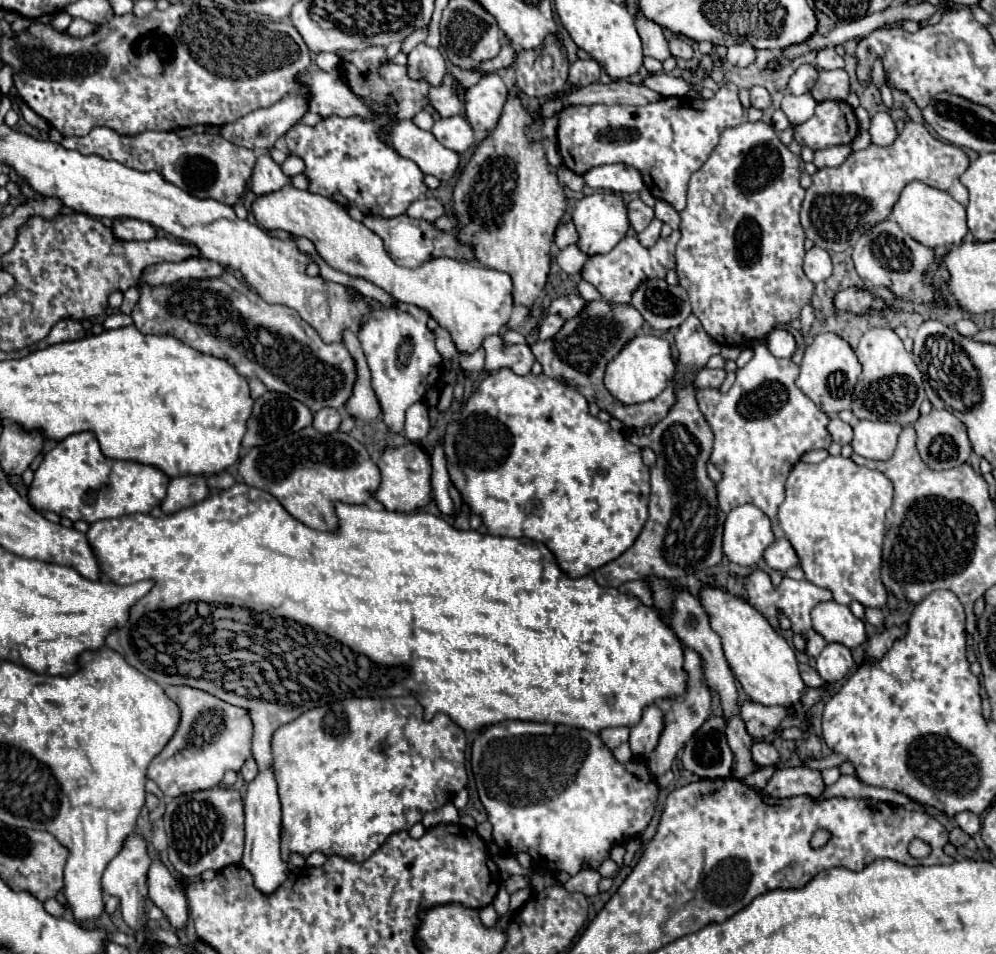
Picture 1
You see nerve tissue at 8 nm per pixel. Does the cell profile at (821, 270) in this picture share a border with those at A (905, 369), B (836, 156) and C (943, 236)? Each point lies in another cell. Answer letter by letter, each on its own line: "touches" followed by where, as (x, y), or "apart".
A: apart
B: apart
C: apart

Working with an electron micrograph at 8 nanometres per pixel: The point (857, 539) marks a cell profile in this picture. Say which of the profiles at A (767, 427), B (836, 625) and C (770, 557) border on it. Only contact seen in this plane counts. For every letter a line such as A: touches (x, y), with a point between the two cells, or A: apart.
A: touches (784, 496)
B: touches (839, 602)
C: touches (793, 548)

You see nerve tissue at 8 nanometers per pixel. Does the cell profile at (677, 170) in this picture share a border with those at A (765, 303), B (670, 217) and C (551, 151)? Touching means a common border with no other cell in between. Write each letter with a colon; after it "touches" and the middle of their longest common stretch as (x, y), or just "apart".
A: touches (706, 160)
B: touches (668, 204)
C: touches (558, 152)

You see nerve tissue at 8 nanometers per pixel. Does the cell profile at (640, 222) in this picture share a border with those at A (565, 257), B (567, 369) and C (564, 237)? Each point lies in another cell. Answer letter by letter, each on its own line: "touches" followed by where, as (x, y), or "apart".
A: apart
B: apart
C: apart

